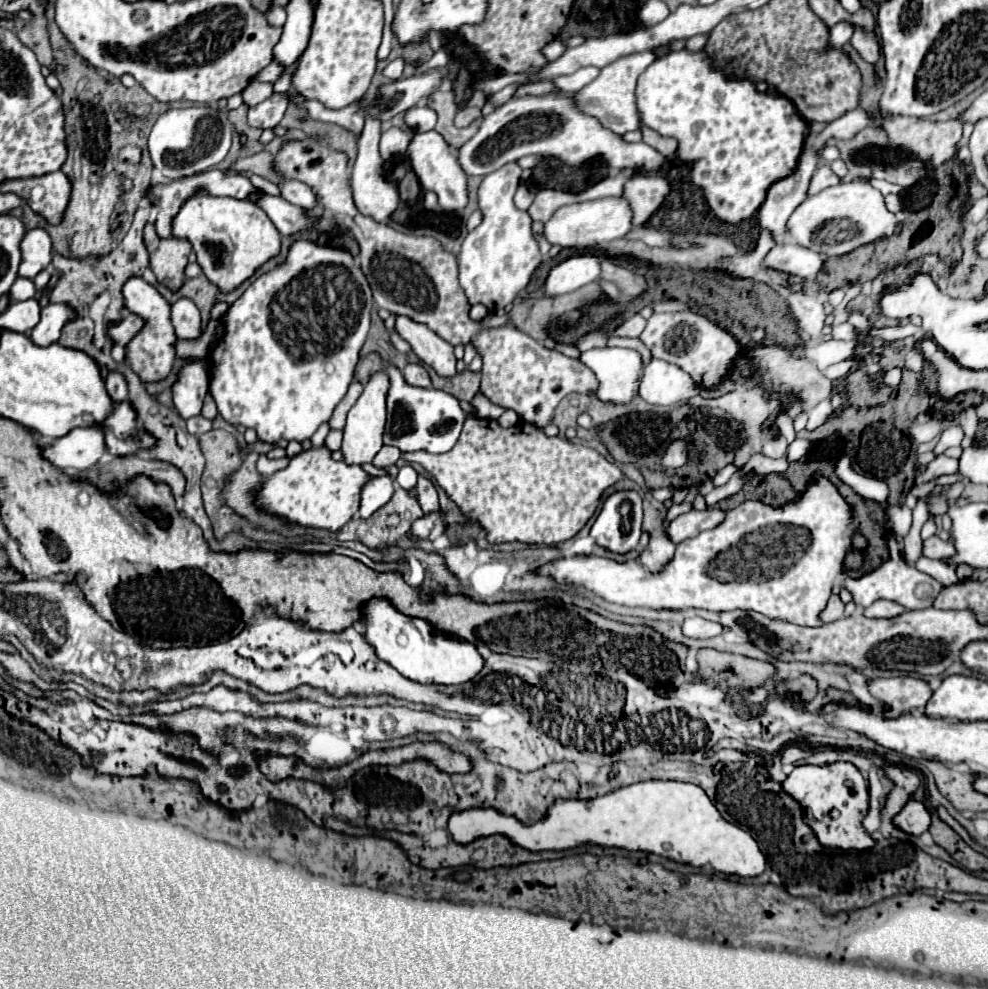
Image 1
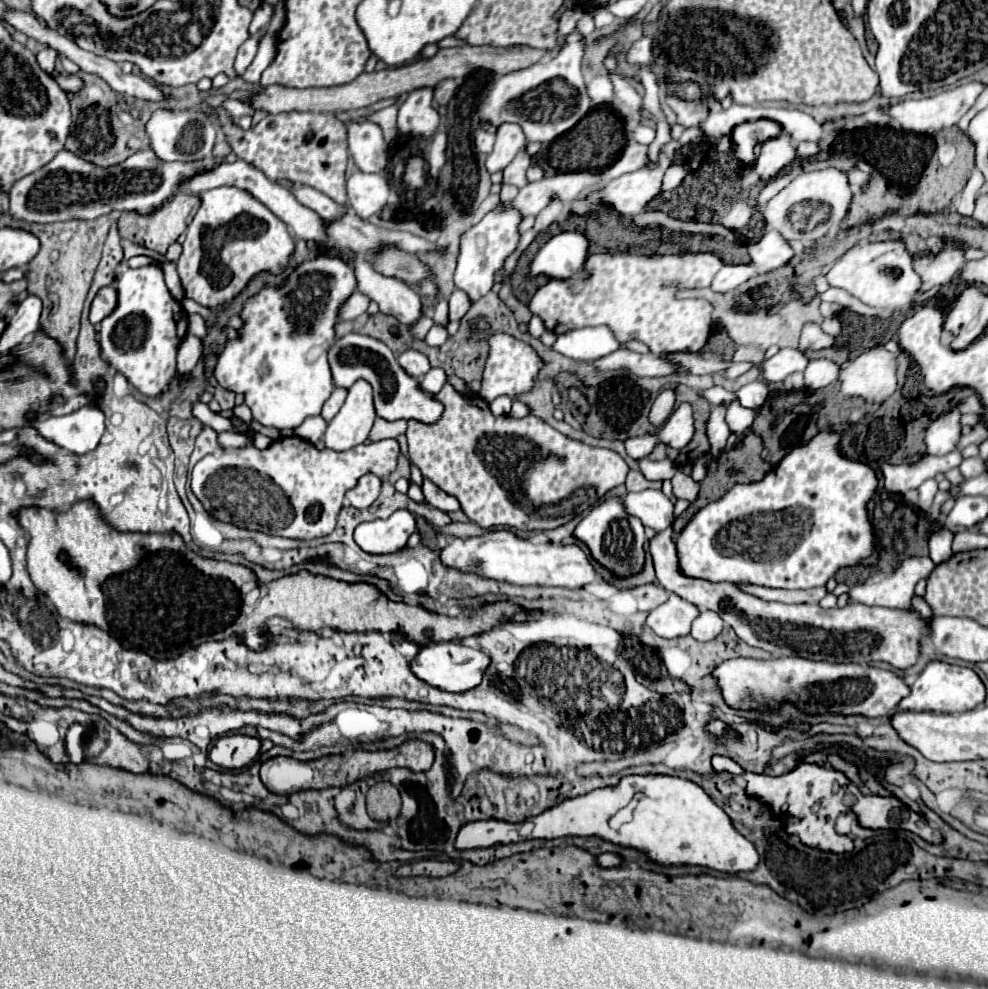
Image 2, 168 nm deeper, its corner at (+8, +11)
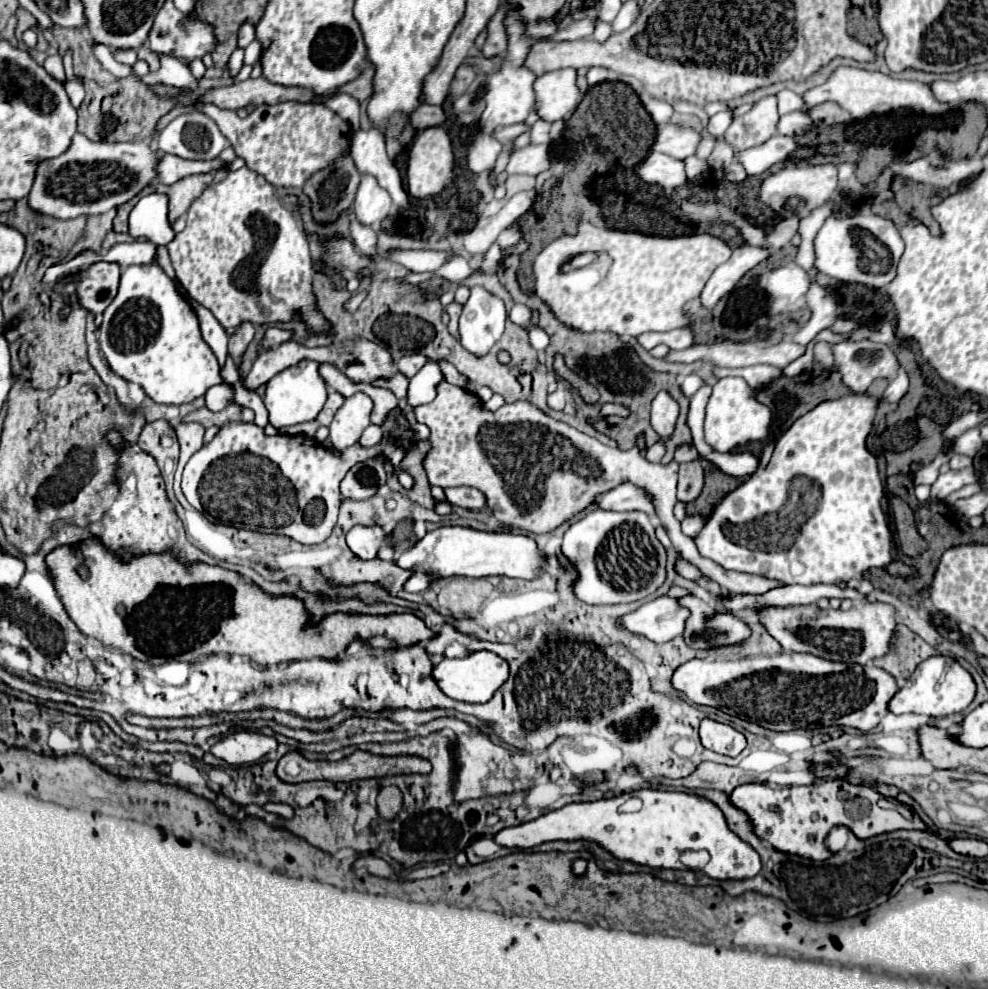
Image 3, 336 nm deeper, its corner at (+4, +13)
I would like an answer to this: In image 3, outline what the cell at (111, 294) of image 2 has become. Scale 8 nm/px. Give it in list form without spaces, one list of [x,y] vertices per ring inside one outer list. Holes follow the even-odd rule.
[[[97,261],[77,275],[77,295],[81,305],[93,315],[103,313],[113,301],[119,285],[119,265]]]

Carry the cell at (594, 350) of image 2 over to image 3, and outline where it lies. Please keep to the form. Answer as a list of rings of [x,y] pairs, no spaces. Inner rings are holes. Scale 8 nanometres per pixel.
[[[531,327],[531,329],[529,329],[529,339],[531,339],[531,345],[533,345],[537,351],[545,351],[545,347],[549,345],[549,337],[547,337],[545,331],[541,331],[539,327]]]

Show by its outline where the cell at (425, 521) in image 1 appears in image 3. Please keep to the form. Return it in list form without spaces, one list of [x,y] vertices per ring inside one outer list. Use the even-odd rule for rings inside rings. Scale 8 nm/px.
[[[355,525],[347,533],[347,545],[361,559],[375,559],[381,549],[381,543],[387,537],[389,537],[389,533],[381,525],[369,525],[369,527]]]

